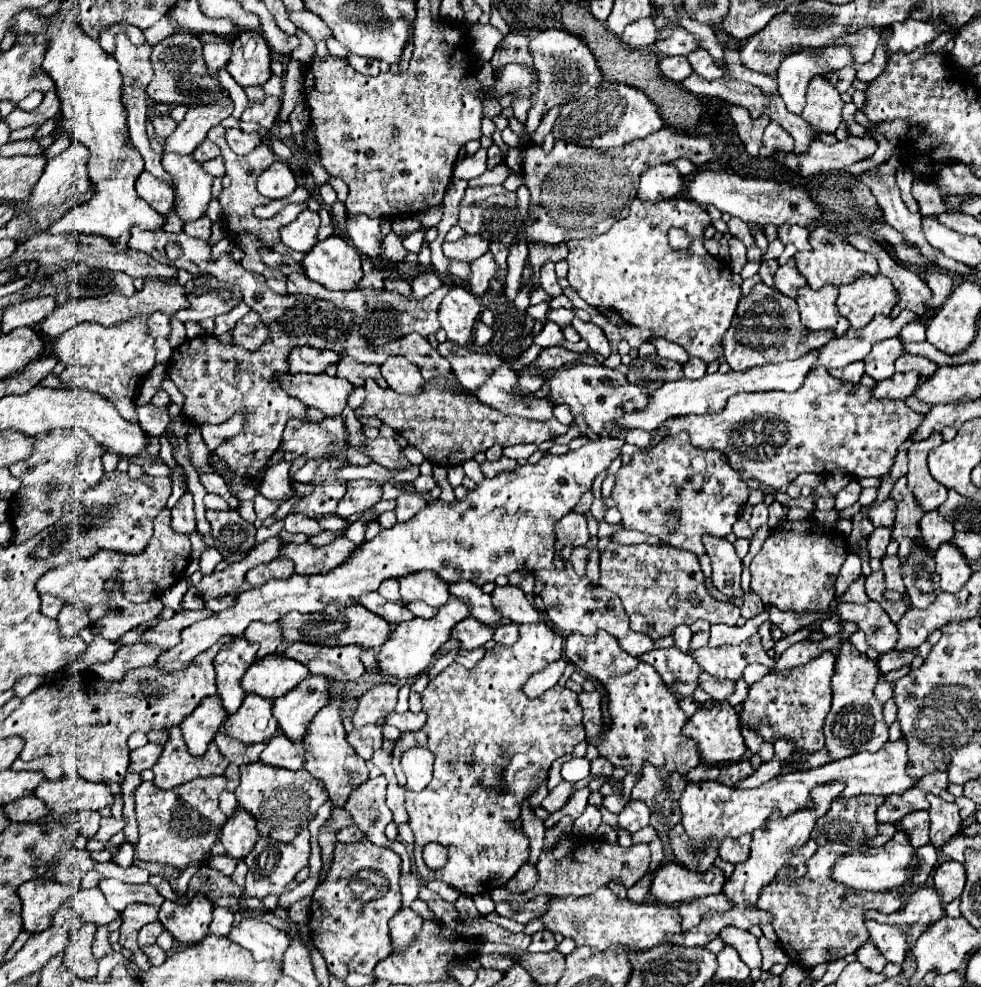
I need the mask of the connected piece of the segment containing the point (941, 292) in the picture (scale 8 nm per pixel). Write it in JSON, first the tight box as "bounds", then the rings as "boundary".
{"bounds":[926,271,954,309],"boundary":[[[930,271],[926,275],[926,285],[932,291],[932,297],[928,299],[928,307],[930,309],[938,309],[944,303],[944,299],[952,293],[952,285],[954,283],[952,283],[950,275],[940,273],[940,271]]]}

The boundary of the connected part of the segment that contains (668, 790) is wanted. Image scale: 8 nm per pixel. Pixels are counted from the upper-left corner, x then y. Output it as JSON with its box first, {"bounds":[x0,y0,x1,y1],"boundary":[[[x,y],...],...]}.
{"bounds":[632,765,686,837],"boundary":[[[644,765],[642,779],[632,789],[632,799],[640,799],[650,807],[650,825],[662,837],[680,821],[678,799],[684,787],[686,779],[680,773],[660,773],[652,765]]]}

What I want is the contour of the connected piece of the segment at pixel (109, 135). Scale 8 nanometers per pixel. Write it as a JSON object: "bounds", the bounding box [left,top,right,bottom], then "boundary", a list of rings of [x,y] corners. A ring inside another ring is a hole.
{"bounds":[10,9,164,249],"boundary":[[[22,9],[20,13],[16,13],[12,17],[10,23],[10,31],[14,37],[22,37],[22,35],[36,35],[36,33],[46,33],[50,31],[50,27],[54,25],[54,21],[60,19],[58,29],[52,33],[52,37],[48,39],[48,49],[42,61],[42,69],[54,79],[56,83],[56,91],[58,97],[62,101],[62,113],[64,113],[64,129],[70,131],[72,139],[80,141],[82,145],[86,145],[90,149],[90,163],[88,163],[88,173],[90,173],[90,181],[96,189],[96,195],[82,205],[76,205],[72,209],[72,215],[64,215],[58,223],[54,223],[48,231],[50,233],[74,233],[74,235],[102,235],[108,237],[118,249],[126,249],[128,237],[130,237],[130,225],[138,223],[142,229],[158,229],[164,225],[164,217],[158,215],[154,209],[148,209],[146,201],[142,201],[136,191],[134,191],[134,183],[136,177],[140,177],[140,173],[144,171],[144,161],[142,155],[134,149],[130,149],[126,145],[128,139],[128,127],[126,127],[126,111],[122,107],[120,101],[120,89],[122,89],[122,75],[118,71],[118,61],[104,53],[104,49],[100,49],[100,43],[90,39],[78,25],[76,21],[76,13],[54,13],[50,17],[40,17],[34,13],[34,9]]]}

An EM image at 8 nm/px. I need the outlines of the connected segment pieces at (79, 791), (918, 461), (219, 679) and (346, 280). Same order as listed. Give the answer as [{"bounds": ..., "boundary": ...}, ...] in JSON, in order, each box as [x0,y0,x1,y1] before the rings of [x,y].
[{"bounds":[34,777,114,817],"boundary":[[[60,777],[56,781],[42,781],[34,791],[50,811],[64,817],[80,809],[98,811],[114,805],[114,795],[104,783],[90,783],[82,777]]]},{"bounds":[906,433,948,513],"boundary":[[[932,433],[932,437],[928,437],[926,441],[914,443],[908,449],[908,473],[906,473],[908,489],[912,491],[914,499],[926,513],[940,507],[946,501],[946,493],[948,493],[948,489],[940,485],[928,473],[928,467],[926,467],[928,453],[940,445],[942,445],[942,435]]]},{"bounds":[214,637,256,713],"boundary":[[[242,637],[224,643],[214,657],[216,667],[216,687],[218,695],[228,713],[236,713],[242,705],[246,693],[240,687],[240,677],[256,659],[256,645],[248,645]]]},{"bounds":[302,235,362,291],"boundary":[[[340,235],[318,241],[302,259],[302,271],[308,279],[326,289],[350,291],[362,279],[360,253]]]}]

